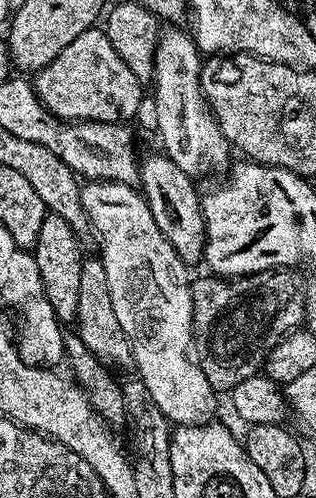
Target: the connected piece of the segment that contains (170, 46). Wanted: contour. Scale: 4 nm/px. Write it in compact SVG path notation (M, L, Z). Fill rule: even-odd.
M178 25L161 32L154 47L154 74L152 96L157 108L157 138L162 138L161 150L184 173L198 177L201 171L209 167L225 168L231 162L230 142L220 133L220 125L206 105L202 92L203 56L189 34L186 35ZM227 162L227 163L226 163ZM226 163L226 164L225 164Z

